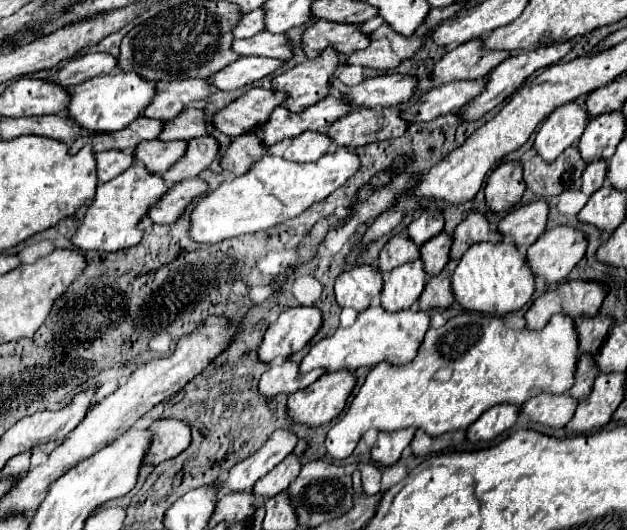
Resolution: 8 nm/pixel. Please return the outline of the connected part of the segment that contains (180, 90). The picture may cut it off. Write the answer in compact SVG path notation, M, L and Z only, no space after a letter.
M184 79L184 81L158 81L156 97L152 105L144 109L144 117L168 121L182 113L190 101L206 99L210 95L210 83L204 79Z

